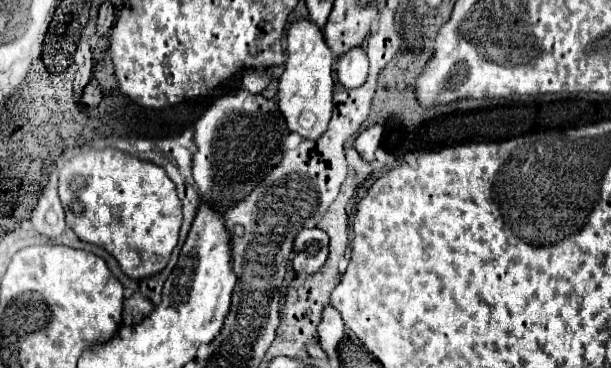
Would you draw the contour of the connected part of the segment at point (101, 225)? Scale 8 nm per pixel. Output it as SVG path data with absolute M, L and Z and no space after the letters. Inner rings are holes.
M104 148L78 152L64 162L58 176L66 224L80 240L110 252L130 278L148 278L166 268L178 244L182 202L164 168L116 148ZM100 176L108 176L108 184L100 184L104 180Z

